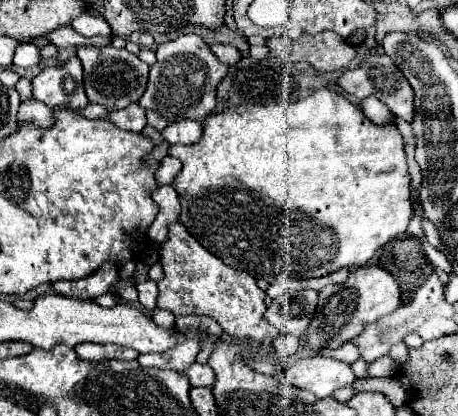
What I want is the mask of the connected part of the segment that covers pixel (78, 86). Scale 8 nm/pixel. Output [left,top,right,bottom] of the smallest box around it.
[32,56,88,110]

